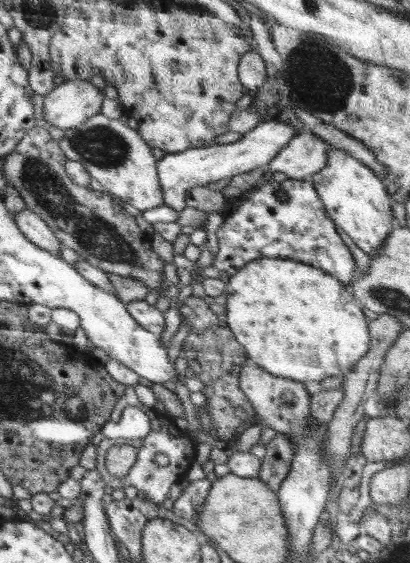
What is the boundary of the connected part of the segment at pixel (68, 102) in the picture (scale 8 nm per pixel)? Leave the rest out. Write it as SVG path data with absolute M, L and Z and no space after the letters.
M67 80L46 96L46 118L63 130L78 128L101 114L105 90L87 80Z

